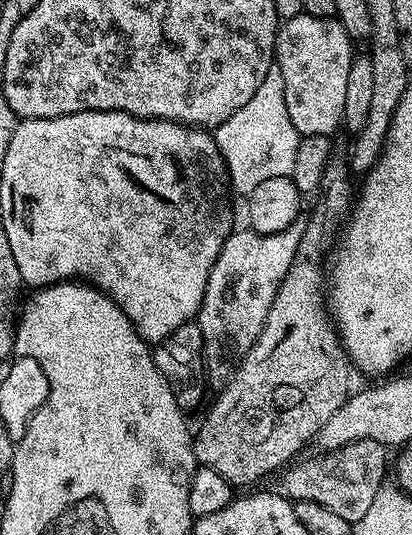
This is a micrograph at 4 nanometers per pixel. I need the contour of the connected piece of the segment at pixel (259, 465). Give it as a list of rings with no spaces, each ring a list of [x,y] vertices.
[[[331,156],[325,167],[321,192],[318,194],[323,205],[317,206],[311,213],[311,222],[306,222],[291,270],[285,275],[273,299],[273,307],[269,307],[269,315],[265,315],[265,327],[261,327],[257,343],[249,347],[247,354],[235,366],[235,374],[218,390],[216,397],[219,398],[212,403],[207,418],[199,425],[199,430],[194,430],[196,462],[204,469],[217,471],[232,487],[251,485],[270,473],[278,474],[284,466],[294,462],[302,454],[299,452],[310,441],[312,444],[316,440],[321,427],[329,423],[329,418],[345,404],[352,392],[353,366],[343,350],[339,330],[335,327],[325,300],[325,266],[329,261],[329,250],[353,207],[353,193],[351,197],[351,185],[347,182],[347,177],[349,178],[348,158]]]

